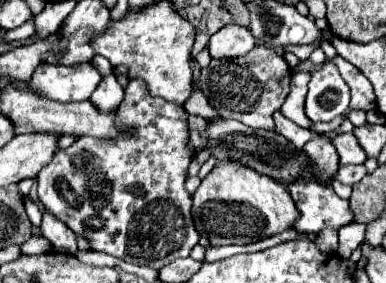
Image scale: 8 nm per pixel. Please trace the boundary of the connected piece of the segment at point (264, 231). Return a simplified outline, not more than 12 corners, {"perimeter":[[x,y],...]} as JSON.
{"perimeter":[[217,163],[193,195],[213,247],[291,229],[283,185]]}

